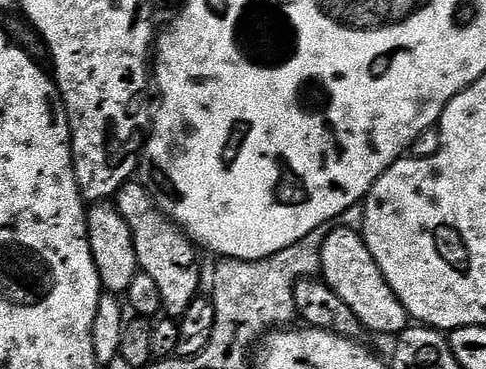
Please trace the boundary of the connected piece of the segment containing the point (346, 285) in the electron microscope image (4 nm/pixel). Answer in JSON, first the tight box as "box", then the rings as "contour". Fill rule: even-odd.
{"box":[321,227,408,336],"contour":[[[337,227],[333,228],[335,231],[330,236],[322,239],[321,278],[348,305],[348,309],[356,313],[356,317],[367,332],[375,331],[378,335],[397,336],[408,326],[404,305],[382,276],[382,271],[376,265],[361,234],[355,228],[353,231],[350,227]]]}

